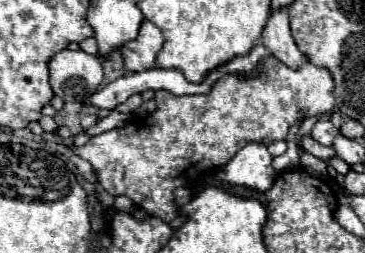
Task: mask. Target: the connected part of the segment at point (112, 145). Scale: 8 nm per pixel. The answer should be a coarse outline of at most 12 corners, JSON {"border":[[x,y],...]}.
{"border":[[266,58],[68,146],[164,222],[186,174],[334,108],[328,68]]}

